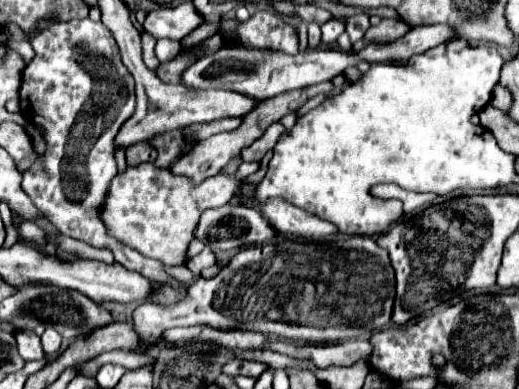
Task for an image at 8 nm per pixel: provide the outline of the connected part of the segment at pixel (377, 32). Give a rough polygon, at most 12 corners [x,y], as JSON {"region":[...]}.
{"region":[[381,20],[371,26],[365,40],[391,42],[409,32],[409,24]]}

